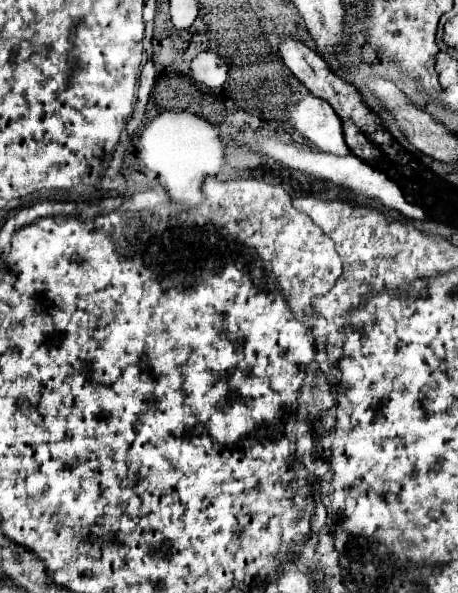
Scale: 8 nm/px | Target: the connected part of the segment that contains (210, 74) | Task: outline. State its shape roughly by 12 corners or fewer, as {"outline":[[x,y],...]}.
{"outline":[[213,52],[191,60],[191,78],[219,88],[227,64]]}

